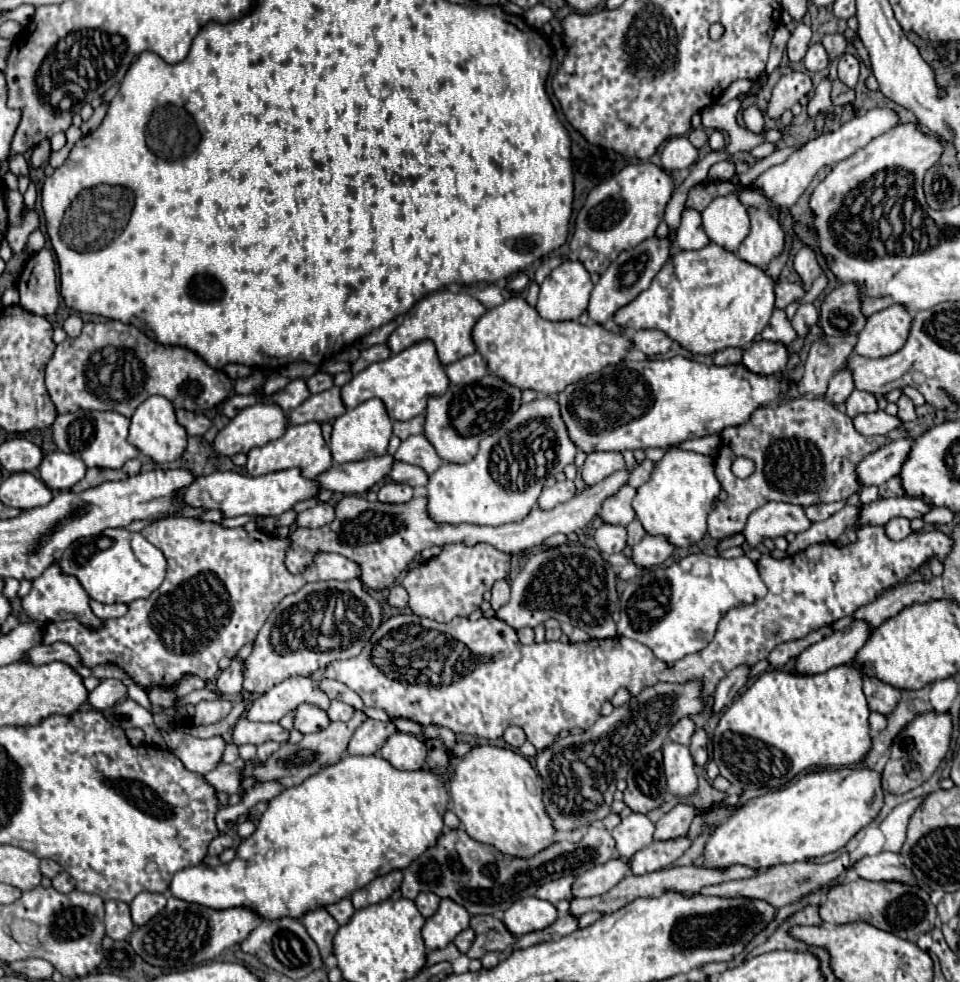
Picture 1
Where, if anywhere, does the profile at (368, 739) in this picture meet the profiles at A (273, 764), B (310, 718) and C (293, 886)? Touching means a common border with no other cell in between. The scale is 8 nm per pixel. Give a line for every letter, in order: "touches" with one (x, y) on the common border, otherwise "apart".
A: touches (352, 735)
B: apart
C: touches (362, 755)

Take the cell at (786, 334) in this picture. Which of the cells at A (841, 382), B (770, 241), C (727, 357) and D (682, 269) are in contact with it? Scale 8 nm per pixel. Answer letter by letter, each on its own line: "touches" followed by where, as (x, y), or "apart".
A: apart
B: apart
C: apart
D: touches (768, 320)

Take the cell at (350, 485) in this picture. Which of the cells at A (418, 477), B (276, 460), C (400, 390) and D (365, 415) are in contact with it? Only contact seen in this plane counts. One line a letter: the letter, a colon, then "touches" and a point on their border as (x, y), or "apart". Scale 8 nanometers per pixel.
A: touches (391, 469)
B: touches (324, 471)
C: apart
D: touches (360, 460)

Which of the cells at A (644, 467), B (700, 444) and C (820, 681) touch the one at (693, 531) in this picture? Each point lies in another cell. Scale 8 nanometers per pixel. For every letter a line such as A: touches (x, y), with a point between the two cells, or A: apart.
A: touches (648, 477)
B: touches (696, 451)
C: apart

